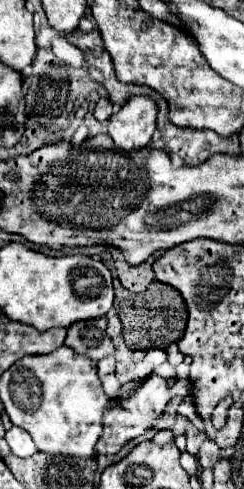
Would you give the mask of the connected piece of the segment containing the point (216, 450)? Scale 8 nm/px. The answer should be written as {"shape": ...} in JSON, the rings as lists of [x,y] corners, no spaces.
{"shape":[[[205,440],[203,446],[199,448],[199,454],[197,454],[197,460],[203,468],[215,468],[215,464],[225,456],[223,448],[219,448],[213,440]]]}

